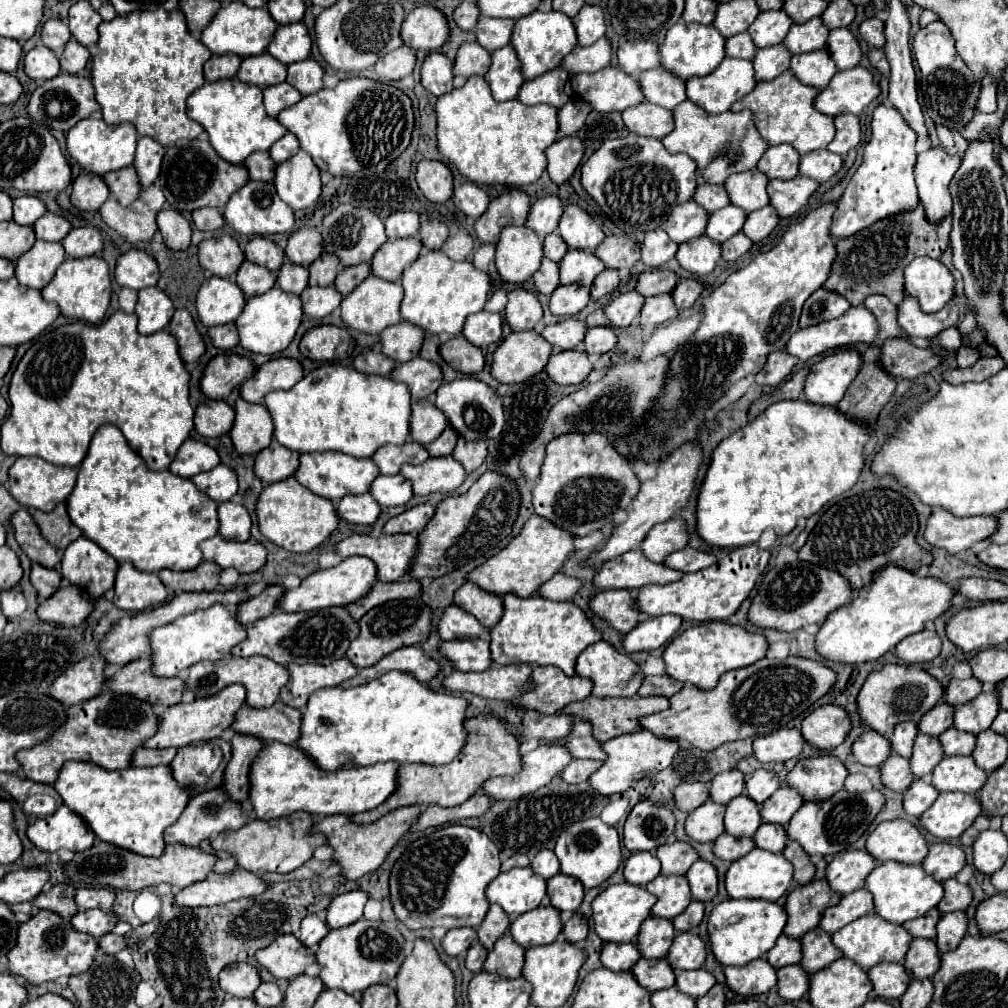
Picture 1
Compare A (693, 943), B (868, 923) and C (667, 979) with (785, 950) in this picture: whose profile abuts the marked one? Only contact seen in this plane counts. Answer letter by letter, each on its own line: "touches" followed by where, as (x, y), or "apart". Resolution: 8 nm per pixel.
A: apart
B: apart
C: apart

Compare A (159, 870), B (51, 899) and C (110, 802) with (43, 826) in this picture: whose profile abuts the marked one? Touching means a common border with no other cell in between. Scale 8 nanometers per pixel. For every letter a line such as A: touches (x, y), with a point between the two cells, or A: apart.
A: touches (86, 849)
B: apart
C: touches (82, 819)

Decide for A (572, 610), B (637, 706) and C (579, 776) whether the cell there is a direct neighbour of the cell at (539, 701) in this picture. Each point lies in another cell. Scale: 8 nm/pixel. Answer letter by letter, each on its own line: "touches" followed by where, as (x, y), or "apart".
A: touches (554, 666)
B: touches (576, 700)
C: apart

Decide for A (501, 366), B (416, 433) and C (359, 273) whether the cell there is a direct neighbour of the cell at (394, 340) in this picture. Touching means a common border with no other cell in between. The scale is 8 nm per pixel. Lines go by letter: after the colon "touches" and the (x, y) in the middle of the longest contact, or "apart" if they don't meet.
A: apart
B: apart
C: apart

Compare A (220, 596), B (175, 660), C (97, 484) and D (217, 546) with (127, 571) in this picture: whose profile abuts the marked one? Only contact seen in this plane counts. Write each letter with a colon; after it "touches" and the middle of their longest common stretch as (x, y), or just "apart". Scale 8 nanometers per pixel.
A: touches (151, 608)
B: apart
C: touches (137, 568)
D: apart

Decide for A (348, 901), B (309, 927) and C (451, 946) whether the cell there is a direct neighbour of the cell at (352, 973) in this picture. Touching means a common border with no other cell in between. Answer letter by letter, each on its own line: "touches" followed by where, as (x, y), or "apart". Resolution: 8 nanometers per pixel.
A: touches (346, 925)
B: touches (322, 939)
C: apart

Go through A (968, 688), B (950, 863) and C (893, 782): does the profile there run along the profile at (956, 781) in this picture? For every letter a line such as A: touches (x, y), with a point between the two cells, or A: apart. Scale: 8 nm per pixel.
A: apart
B: apart
C: apart

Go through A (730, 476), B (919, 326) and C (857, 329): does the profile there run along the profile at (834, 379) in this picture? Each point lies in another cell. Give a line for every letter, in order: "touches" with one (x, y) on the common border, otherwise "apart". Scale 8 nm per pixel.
A: touches (819, 403)
B: apart
C: touches (832, 351)

